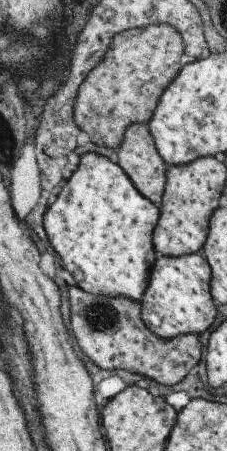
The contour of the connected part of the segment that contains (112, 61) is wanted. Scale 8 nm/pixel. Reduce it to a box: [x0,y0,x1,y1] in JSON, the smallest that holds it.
[73,24,185,150]

